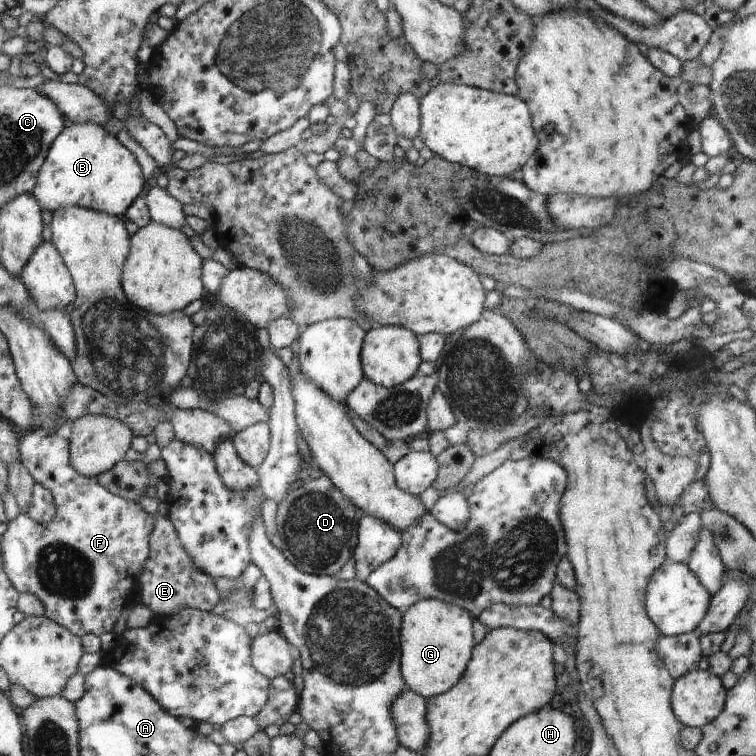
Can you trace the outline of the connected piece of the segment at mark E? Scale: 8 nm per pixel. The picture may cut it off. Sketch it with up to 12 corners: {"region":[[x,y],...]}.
{"region":[[167,517],[155,519],[139,600],[154,615],[221,600]]}

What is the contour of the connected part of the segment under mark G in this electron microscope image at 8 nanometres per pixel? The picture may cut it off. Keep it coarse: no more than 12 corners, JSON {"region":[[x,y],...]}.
{"region":[[421,599],[401,618],[401,675],[429,699],[464,674],[471,614]]}

